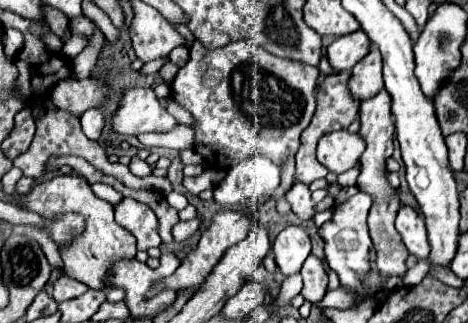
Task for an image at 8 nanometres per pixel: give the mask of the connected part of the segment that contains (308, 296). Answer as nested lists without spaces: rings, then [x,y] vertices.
[[[309,255],[301,267],[301,277],[303,277],[301,295],[305,297],[305,301],[319,303],[327,293],[327,273],[325,273],[321,261],[317,257]]]

